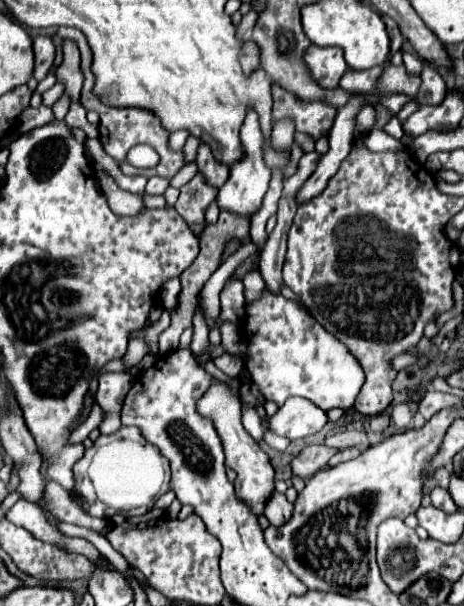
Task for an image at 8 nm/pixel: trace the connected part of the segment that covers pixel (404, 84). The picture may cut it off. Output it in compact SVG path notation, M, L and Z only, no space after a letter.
M388 65L384 67L382 75L378 77L376 89L380 95L392 95L392 93L402 93L410 99L418 95L418 85L422 83L420 75L410 75L404 65Z

